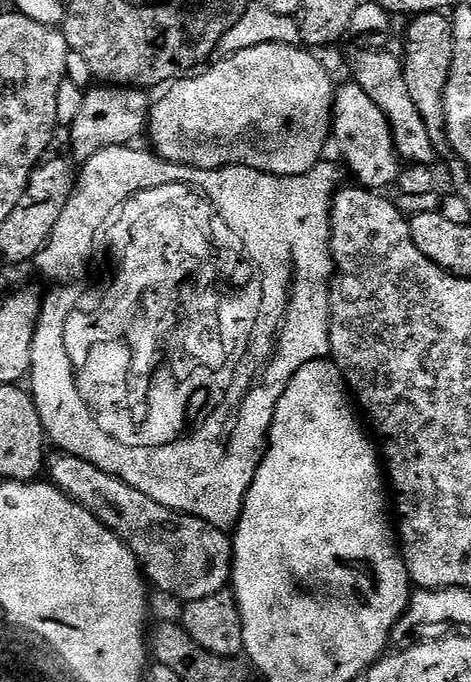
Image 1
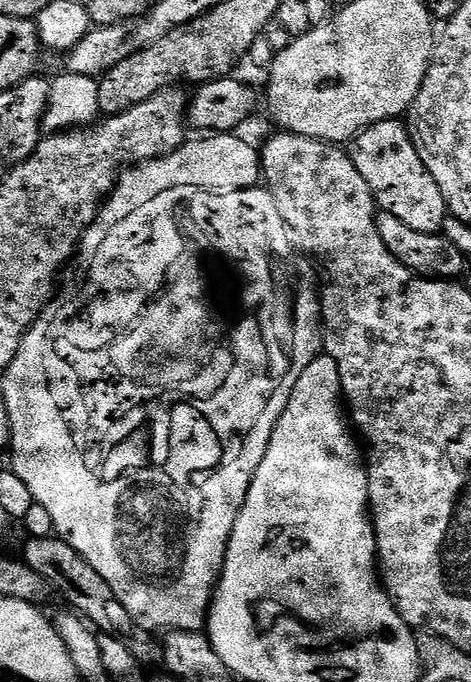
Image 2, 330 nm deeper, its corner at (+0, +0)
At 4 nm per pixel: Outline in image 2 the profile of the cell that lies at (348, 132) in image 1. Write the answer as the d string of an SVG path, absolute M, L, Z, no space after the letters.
M399 119L383 120L359 132L356 139L351 141L350 155L354 166L358 166L358 174L362 174L366 186L370 186L370 194L376 200L379 211L394 214L394 218L398 218L398 222L406 222L410 230L440 232L443 229L444 219L449 219L450 213L442 198L442 190L438 190L438 182L430 178L422 158L418 158L418 150L410 138L407 127Z

